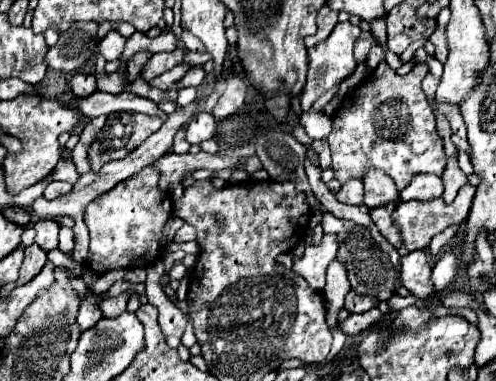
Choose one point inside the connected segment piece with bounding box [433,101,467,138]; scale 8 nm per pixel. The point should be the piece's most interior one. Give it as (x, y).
(452, 112)

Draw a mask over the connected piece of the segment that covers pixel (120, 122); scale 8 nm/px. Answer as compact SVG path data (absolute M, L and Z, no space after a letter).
M111 113L105 127L89 147L91 171L99 171L107 161L127 157L149 135L161 127L161 117L143 113Z

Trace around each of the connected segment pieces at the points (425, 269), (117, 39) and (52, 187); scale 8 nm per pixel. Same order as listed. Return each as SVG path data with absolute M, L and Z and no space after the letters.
M411 251L401 257L401 283L415 297L421 297L424 300L433 293L433 285L429 277L431 277L431 267L423 251Z
M109 31L99 43L99 53L105 57L105 61L115 61L121 57L123 45L125 45L125 37L121 37L117 31Z
M51 181L47 187L45 187L45 199L57 199L61 195L67 195L71 191L71 185L69 183L63 183L63 181Z

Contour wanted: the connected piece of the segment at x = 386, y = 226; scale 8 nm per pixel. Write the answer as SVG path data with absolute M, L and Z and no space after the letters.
M389 203L387 207L371 209L371 219L379 227L379 231L387 237L387 241L399 249L401 247L401 237L397 233L397 227L393 227L393 223L391 223L391 211L393 209L395 209L395 203Z

